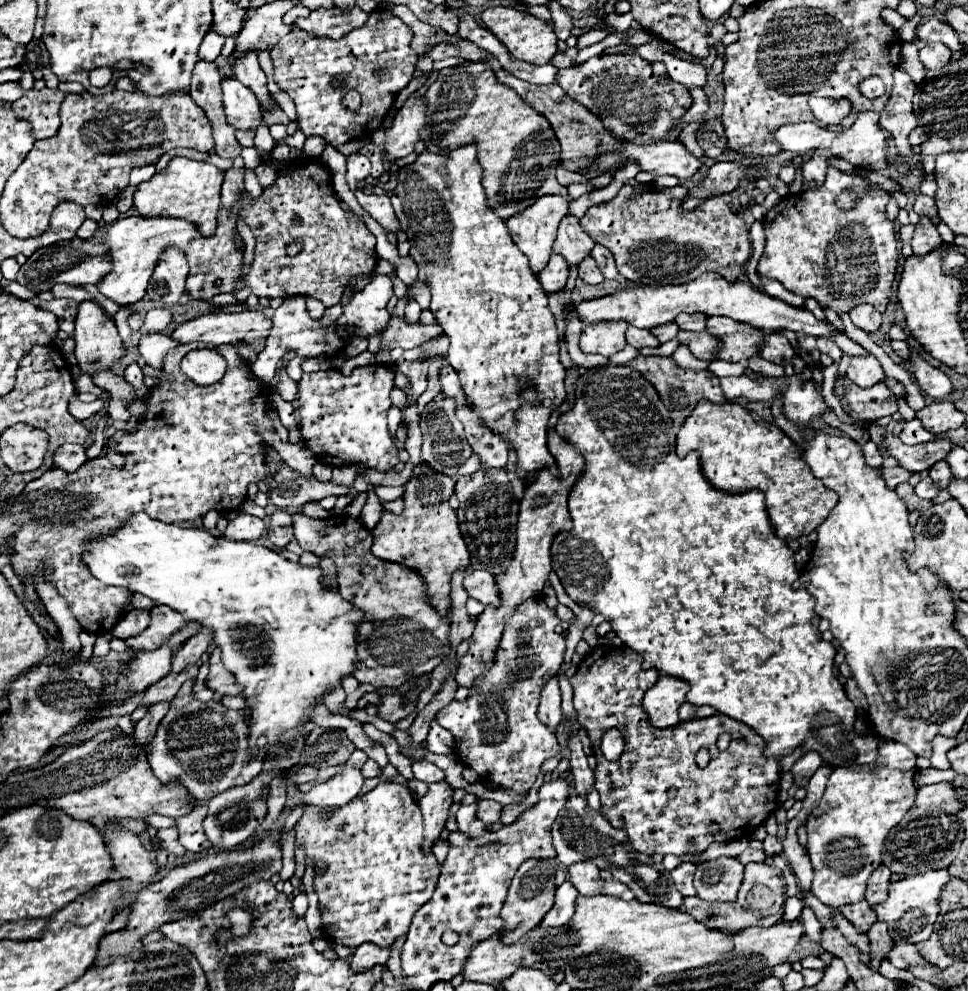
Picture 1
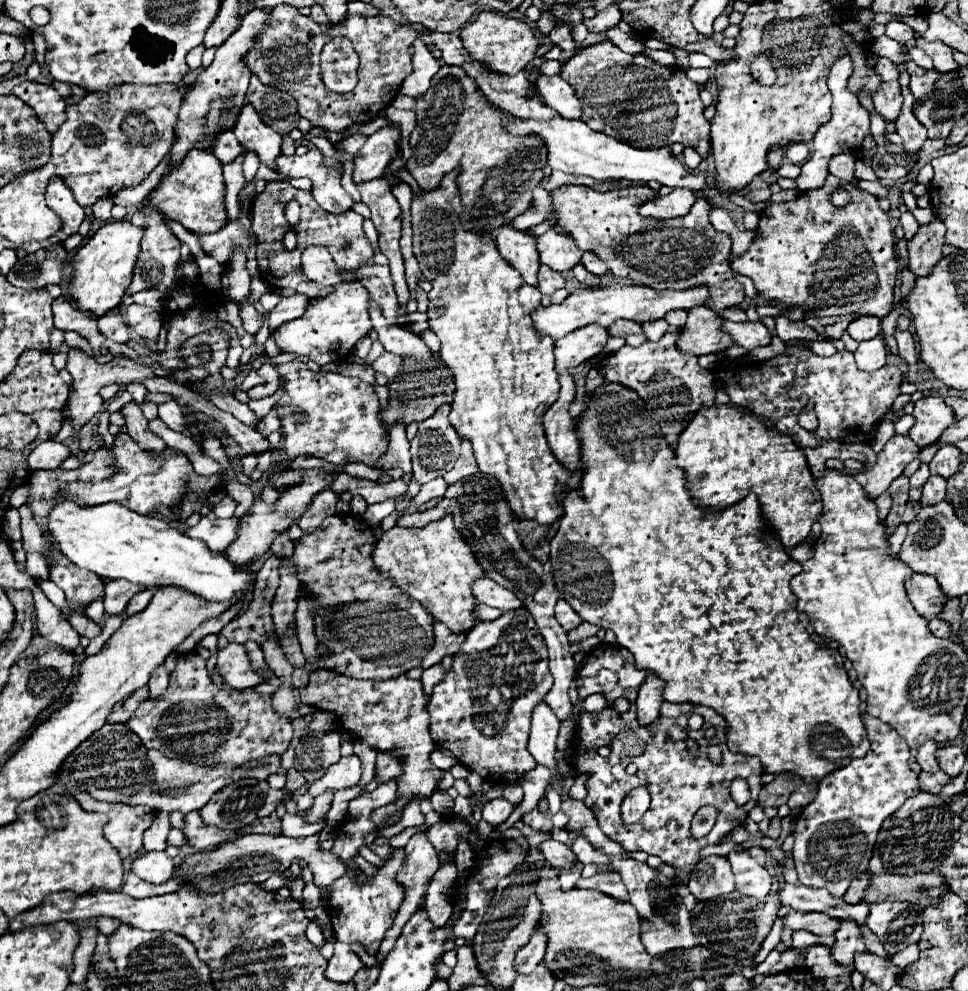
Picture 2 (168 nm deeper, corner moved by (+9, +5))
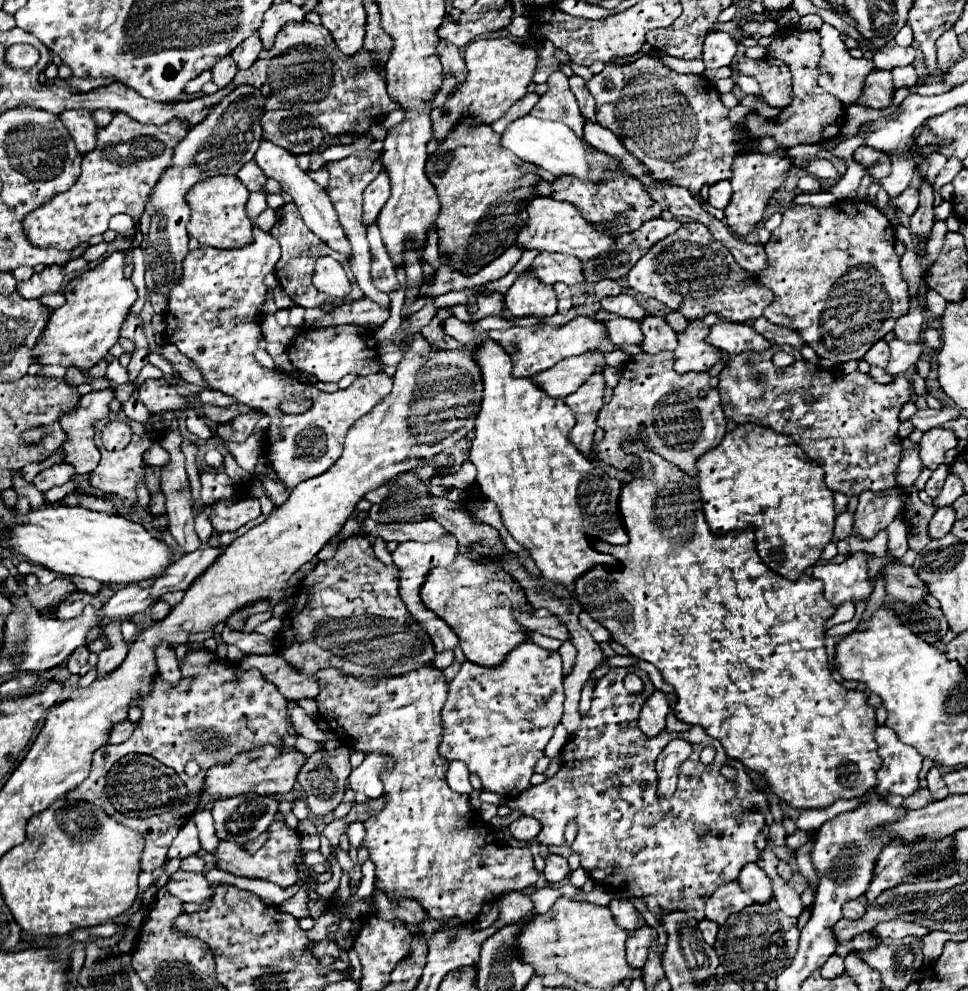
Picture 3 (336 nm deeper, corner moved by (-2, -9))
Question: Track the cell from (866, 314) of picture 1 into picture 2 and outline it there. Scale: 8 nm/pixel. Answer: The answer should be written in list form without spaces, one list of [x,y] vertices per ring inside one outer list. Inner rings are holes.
[[[863,315],[863,317],[857,317],[849,323],[847,327],[849,335],[855,339],[855,341],[865,341],[865,339],[873,339],[879,331],[881,331],[881,319],[879,317],[873,317],[873,315]]]

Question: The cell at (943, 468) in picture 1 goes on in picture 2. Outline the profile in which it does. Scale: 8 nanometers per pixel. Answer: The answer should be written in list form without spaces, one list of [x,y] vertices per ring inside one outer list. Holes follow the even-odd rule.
[[[931,475],[927,479],[927,483],[923,485],[923,497],[921,497],[921,505],[929,505],[929,503],[937,503],[945,499],[945,479],[941,475]]]

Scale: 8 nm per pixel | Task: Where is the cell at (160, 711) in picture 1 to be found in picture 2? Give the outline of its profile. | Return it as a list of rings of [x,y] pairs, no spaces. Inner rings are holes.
[[[161,667],[161,669],[157,669],[157,673],[153,673],[153,677],[149,679],[149,691],[151,691],[151,699],[159,699],[159,695],[163,695],[165,693],[165,689],[167,689],[167,683],[169,683],[169,673],[167,673],[167,669],[165,667]]]

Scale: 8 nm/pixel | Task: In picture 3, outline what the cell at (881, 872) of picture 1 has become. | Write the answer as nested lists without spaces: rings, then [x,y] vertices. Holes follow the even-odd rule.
[[[864,895],[858,897],[858,899],[854,899],[854,901],[848,901],[842,907],[842,915],[846,919],[860,919],[864,915],[864,911],[866,911],[866,897]]]

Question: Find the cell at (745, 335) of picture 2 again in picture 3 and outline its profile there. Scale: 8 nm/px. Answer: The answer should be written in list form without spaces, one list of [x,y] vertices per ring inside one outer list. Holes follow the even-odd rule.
[[[718,319],[710,327],[710,335],[706,341],[726,353],[742,353],[742,351],[764,351],[772,347],[760,333],[756,333],[750,325],[732,323],[728,319]]]

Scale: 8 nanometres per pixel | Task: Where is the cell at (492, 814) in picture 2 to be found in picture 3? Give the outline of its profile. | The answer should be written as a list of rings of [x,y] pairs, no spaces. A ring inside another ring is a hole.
[[[522,817],[514,823],[510,823],[510,833],[520,839],[520,841],[532,841],[540,831],[542,831],[542,825],[540,821],[536,821],[534,817]]]

